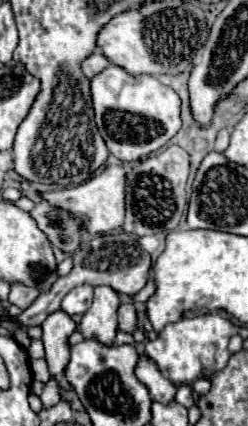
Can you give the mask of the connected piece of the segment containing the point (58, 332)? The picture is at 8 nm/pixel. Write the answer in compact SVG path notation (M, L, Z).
M58 309L46 317L46 321L42 323L42 331L48 369L52 375L62 375L70 359L68 337L76 331L76 323L66 311Z

